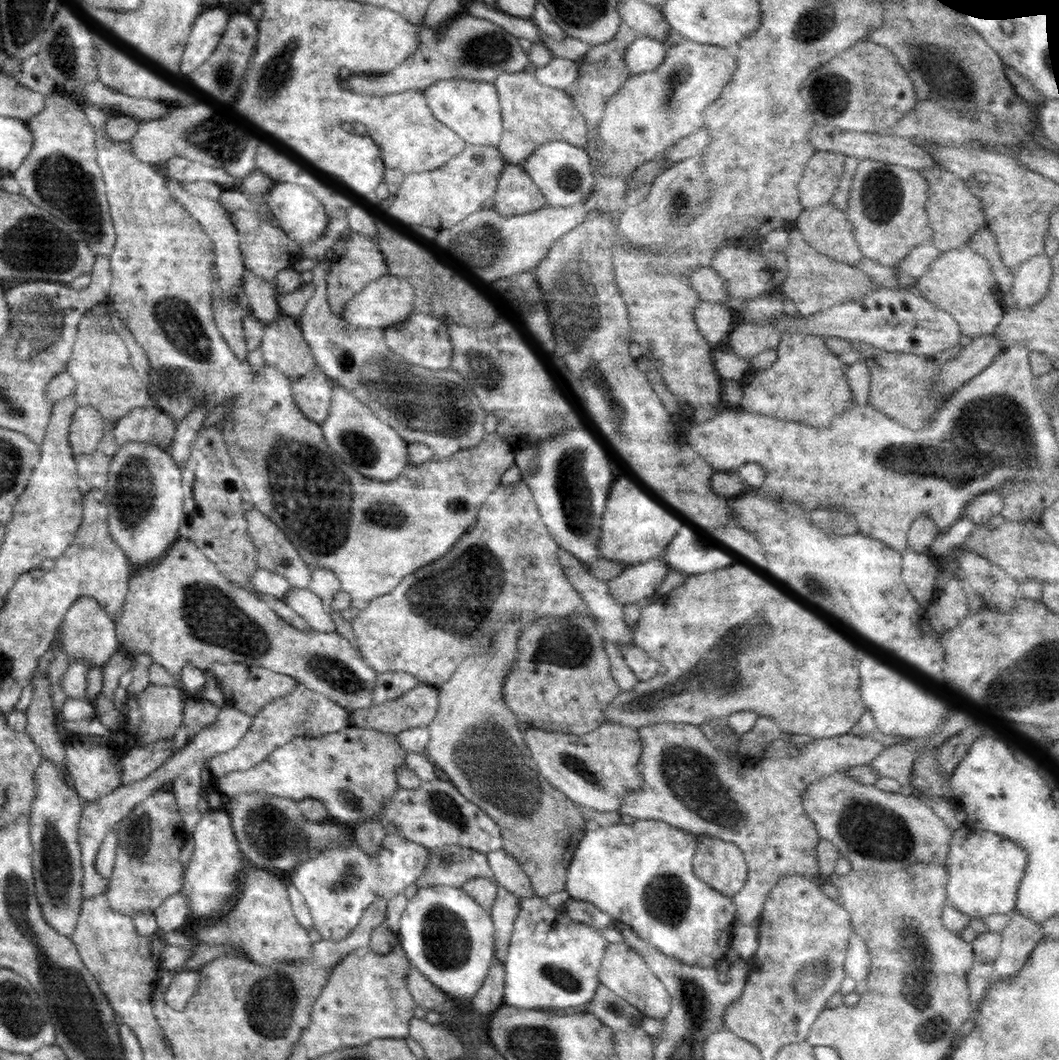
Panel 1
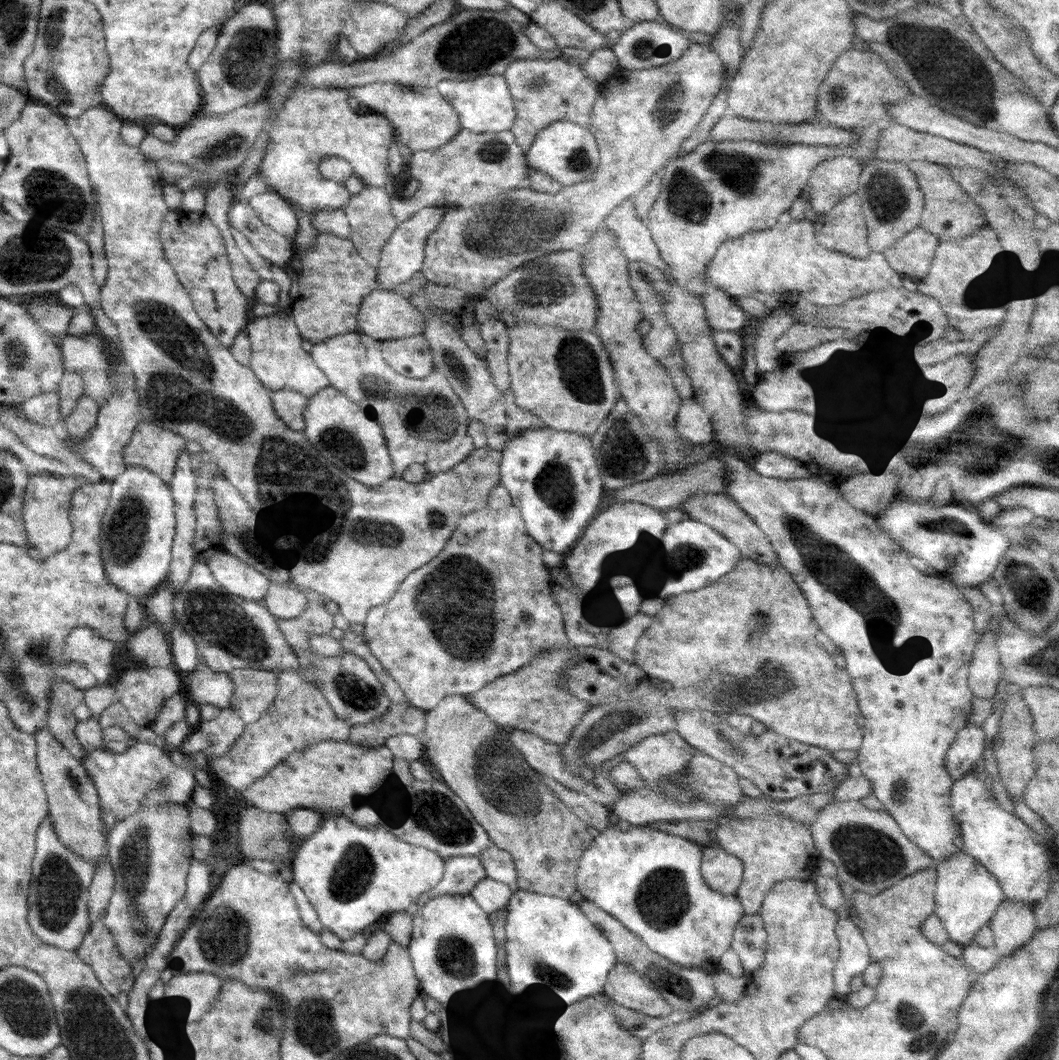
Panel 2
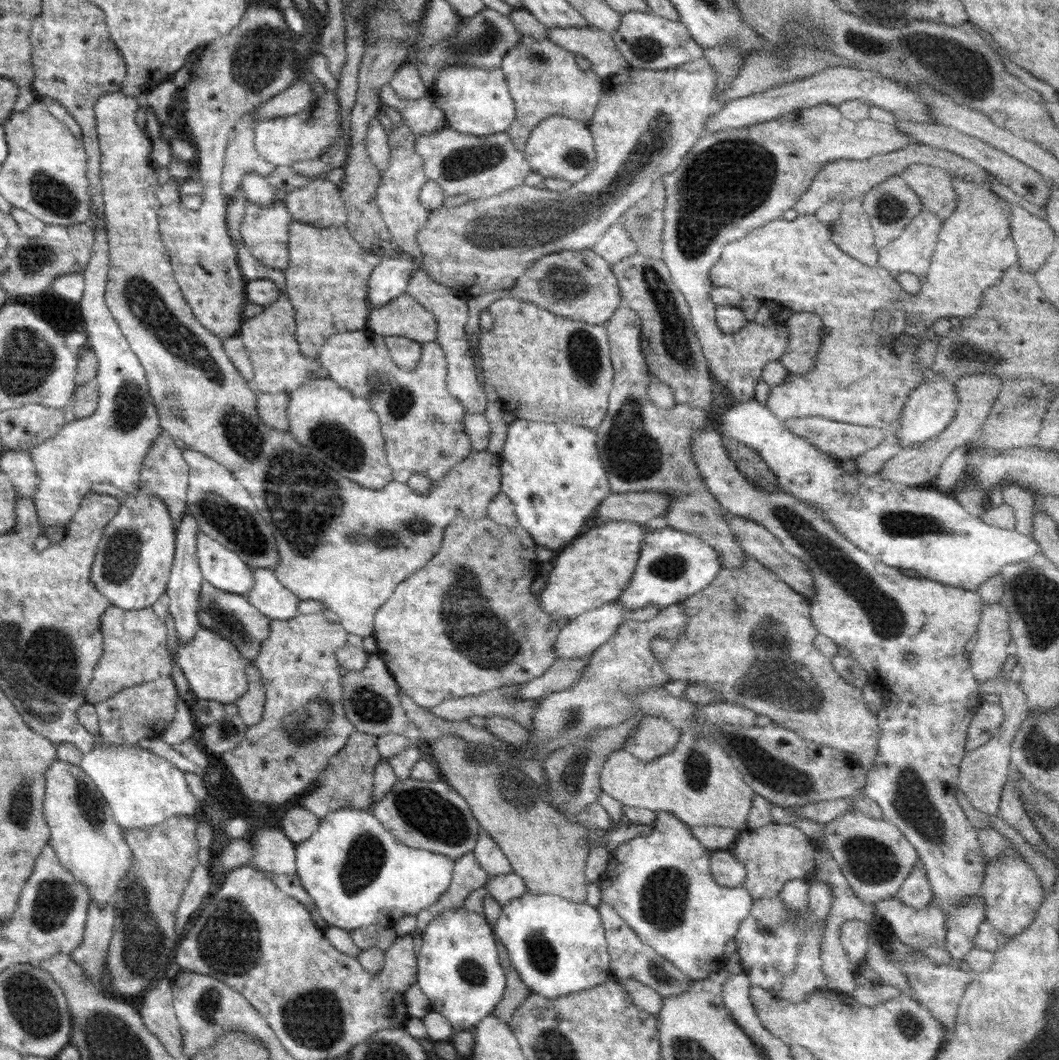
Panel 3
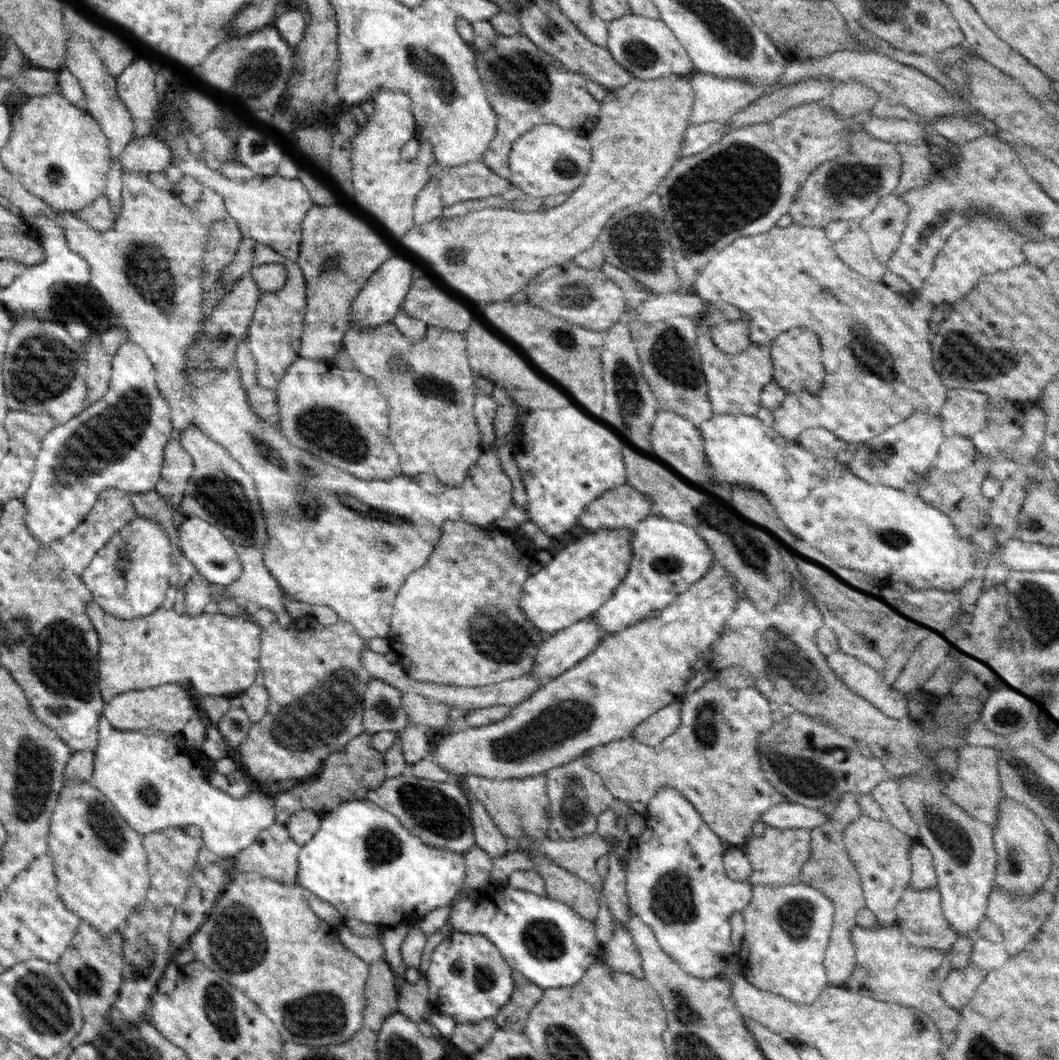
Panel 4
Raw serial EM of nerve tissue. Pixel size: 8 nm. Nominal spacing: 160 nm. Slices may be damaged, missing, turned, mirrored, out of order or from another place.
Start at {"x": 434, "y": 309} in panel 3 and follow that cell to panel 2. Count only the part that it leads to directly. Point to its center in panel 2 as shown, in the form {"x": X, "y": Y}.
{"x": 469, "y": 376}

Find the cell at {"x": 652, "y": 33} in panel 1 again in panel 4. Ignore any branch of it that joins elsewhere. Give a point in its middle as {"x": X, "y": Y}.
{"x": 609, "y": 6}

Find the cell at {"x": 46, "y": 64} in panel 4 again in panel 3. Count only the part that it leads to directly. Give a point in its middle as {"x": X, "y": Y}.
{"x": 0, "y": 30}

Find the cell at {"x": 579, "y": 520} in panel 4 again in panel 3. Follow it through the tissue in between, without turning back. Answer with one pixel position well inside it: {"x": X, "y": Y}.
{"x": 641, "y": 507}

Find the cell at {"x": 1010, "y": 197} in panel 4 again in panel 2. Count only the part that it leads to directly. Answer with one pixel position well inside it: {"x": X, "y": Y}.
{"x": 912, "y": 256}

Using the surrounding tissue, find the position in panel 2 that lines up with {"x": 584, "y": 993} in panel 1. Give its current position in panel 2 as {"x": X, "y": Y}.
{"x": 581, "y": 997}

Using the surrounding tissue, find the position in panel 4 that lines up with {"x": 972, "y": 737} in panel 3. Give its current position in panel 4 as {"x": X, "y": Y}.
{"x": 978, "y": 729}

